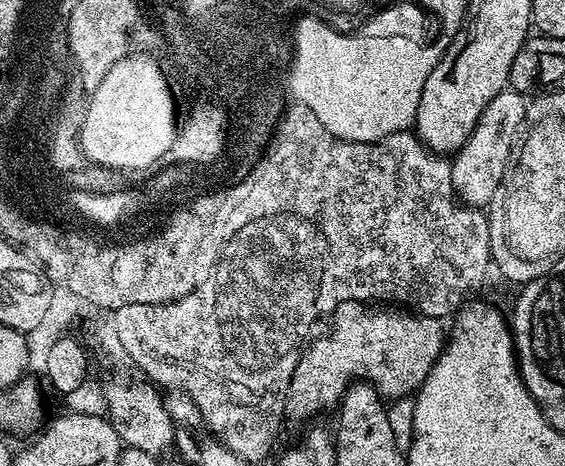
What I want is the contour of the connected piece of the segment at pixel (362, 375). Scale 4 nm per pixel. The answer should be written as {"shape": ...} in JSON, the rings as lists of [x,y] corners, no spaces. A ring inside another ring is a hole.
{"shape":[[[351,300],[350,302],[342,302],[336,307],[336,313],[332,315],[330,321],[331,330],[325,331],[323,334],[319,335],[312,344],[309,345],[307,349],[301,354],[301,360],[294,366],[294,374],[290,378],[290,386],[288,397],[285,400],[285,417],[289,421],[291,419],[294,423],[300,424],[303,420],[308,420],[311,416],[316,416],[319,412],[324,412],[327,408],[335,409],[339,405],[340,401],[344,398],[344,393],[352,387],[354,382],[363,381],[365,384],[371,384],[375,387],[376,391],[380,393],[381,397],[385,401],[391,402],[395,400],[400,400],[404,397],[411,397],[413,393],[419,389],[420,385],[423,384],[424,379],[430,374],[432,369],[432,364],[440,356],[440,351],[444,349],[446,343],[446,328],[442,325],[441,317],[438,316],[422,316],[419,312],[413,312],[411,310],[401,310],[396,306],[377,306],[372,302],[361,302],[358,300]]]}

